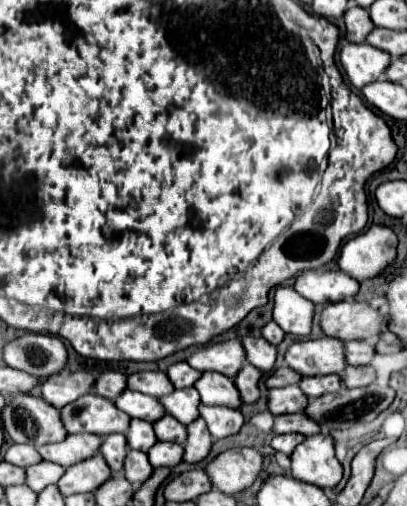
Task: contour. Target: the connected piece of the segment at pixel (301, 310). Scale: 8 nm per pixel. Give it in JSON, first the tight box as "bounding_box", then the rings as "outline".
{"bounding_box":[273,287,315,337],"outline":[[[277,287],[273,321],[285,333],[309,337],[313,327],[313,313],[315,305],[309,299],[299,297],[299,293],[293,287]]]}

